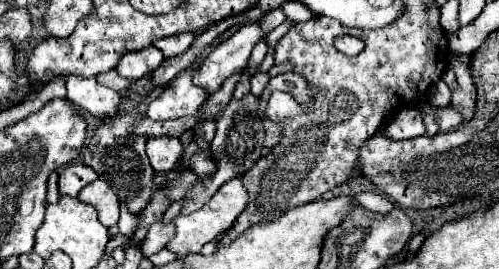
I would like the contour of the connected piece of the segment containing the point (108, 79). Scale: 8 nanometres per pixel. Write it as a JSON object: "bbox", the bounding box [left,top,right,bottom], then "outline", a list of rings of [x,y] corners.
{"bbox":[96,70,130,90],"outline":[[[110,70],[110,72],[104,72],[104,74],[98,74],[96,80],[108,88],[114,88],[114,90],[126,90],[130,88],[130,80],[124,80],[122,76],[118,76],[116,70]]]}

